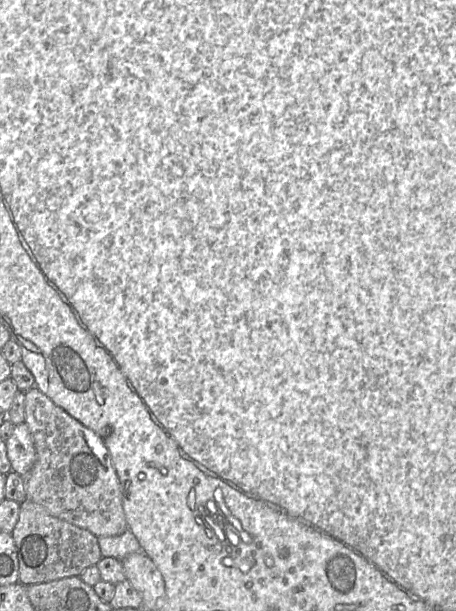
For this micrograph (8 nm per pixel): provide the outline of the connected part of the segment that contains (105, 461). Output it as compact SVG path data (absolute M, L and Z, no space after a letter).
M37 387L25 391L25 423L36 449L35 462L29 472L23 475L26 497L43 506L52 515L88 530L96 537L124 533L128 524L123 508L122 488L103 439L57 406Z

